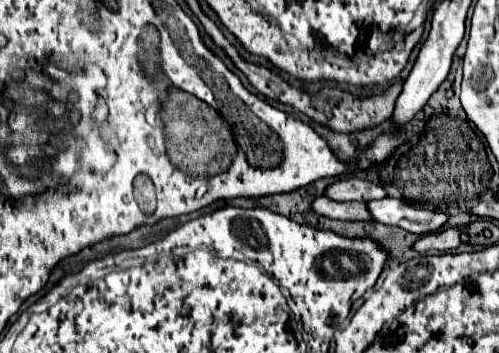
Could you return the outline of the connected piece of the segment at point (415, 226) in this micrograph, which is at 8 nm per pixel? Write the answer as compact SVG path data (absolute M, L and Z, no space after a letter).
M387 196L385 200L371 200L369 210L373 218L387 226L399 226L413 234L429 234L439 230L447 222L447 214L441 210L427 210L411 206L405 200Z

